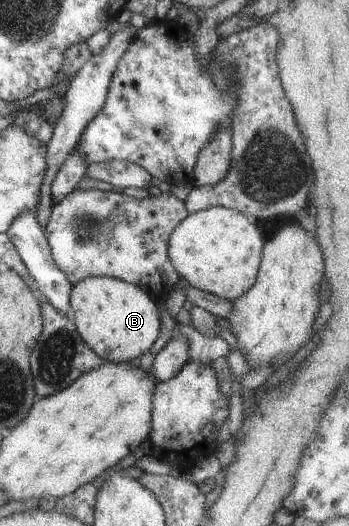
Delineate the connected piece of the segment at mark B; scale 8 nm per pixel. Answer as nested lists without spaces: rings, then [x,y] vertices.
[[[89,276],[72,284],[70,317],[80,338],[105,362],[133,362],[158,339],[157,301],[139,287],[120,279]]]

